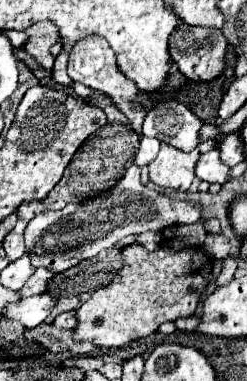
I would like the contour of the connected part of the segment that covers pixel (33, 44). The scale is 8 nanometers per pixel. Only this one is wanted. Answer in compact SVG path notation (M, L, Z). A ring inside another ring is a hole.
M49 20L41 21L29 26L25 30L25 34L27 34L27 42L25 42L23 50L27 54L31 54L45 70L51 70L55 58L51 56L49 48L59 41L57 26Z

